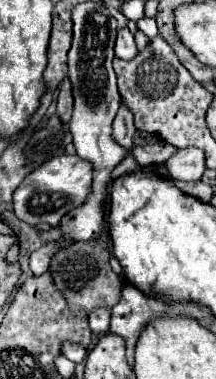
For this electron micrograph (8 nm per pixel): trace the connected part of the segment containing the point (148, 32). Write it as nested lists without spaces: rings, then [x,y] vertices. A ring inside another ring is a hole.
[[[141,18],[139,22],[137,22],[137,26],[139,26],[139,30],[147,36],[147,38],[155,38],[159,32],[157,32],[157,24],[155,24],[155,20],[153,18]]]

